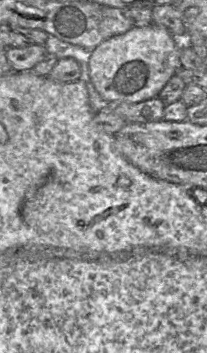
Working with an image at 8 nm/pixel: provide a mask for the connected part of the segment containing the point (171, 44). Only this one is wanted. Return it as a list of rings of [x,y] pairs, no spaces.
[[[135,25],[124,34],[104,40],[91,51],[90,81],[108,104],[138,103],[155,98],[180,68],[182,43],[183,40],[173,37],[163,26]]]

